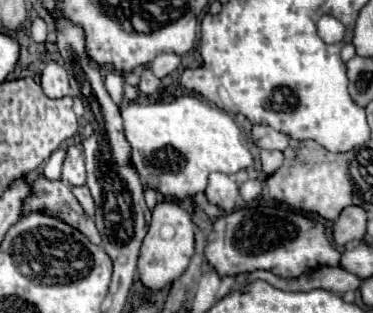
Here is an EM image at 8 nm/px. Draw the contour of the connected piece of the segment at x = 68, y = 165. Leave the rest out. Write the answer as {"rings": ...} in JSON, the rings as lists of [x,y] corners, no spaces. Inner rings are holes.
{"rings":[[[69,147],[63,161],[63,181],[67,185],[85,185],[85,157],[77,147]]]}

